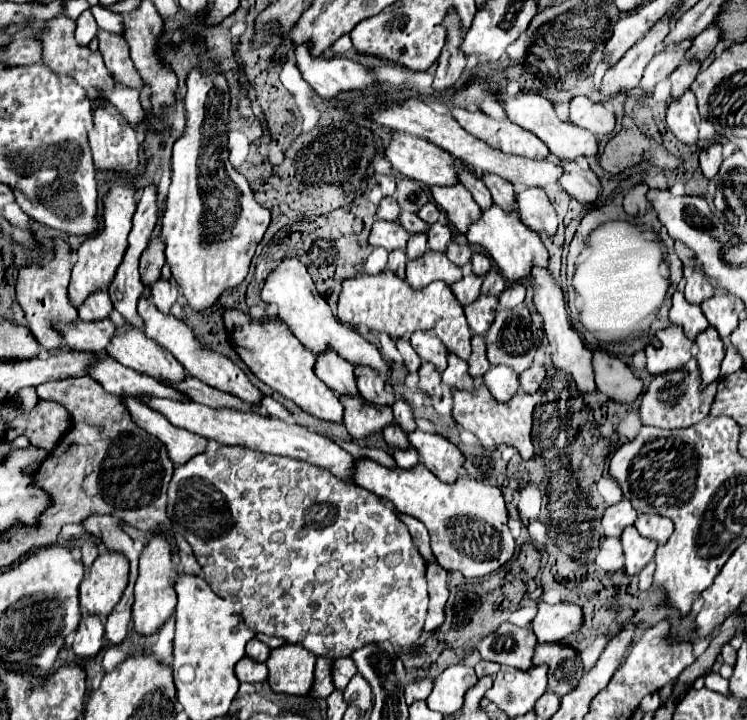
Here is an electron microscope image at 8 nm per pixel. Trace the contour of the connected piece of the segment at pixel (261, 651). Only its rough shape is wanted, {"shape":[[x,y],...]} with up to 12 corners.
{"shape":[[257,639],[247,643],[247,657],[265,661],[269,647]]}

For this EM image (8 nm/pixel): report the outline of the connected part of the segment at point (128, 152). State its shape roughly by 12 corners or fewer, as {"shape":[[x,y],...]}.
{"shape":[[111,103],[93,113],[97,171],[131,173],[139,143]]}

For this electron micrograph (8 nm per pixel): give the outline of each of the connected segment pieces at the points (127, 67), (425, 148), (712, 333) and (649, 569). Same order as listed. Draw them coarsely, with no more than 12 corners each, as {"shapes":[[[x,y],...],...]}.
{"shapes":[[[99,31],[99,51],[119,85],[141,91],[127,41]],[[395,133],[393,169],[425,185],[459,185],[465,161],[429,141]],[[717,331],[697,337],[701,387],[719,379],[725,349]],[[655,563],[645,567],[639,573],[639,591],[647,591],[651,587]]]}

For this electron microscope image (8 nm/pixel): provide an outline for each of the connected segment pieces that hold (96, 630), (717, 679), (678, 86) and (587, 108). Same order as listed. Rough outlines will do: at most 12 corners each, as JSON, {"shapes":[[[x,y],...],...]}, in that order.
{"shapes":[[[83,615],[73,653],[93,659],[103,647],[103,621]],[[719,673],[707,677],[707,687],[729,695],[729,681]],[[683,61],[669,75],[671,99],[695,81],[699,61]],[[583,95],[571,101],[571,121],[597,137],[615,129],[615,115]]]}

